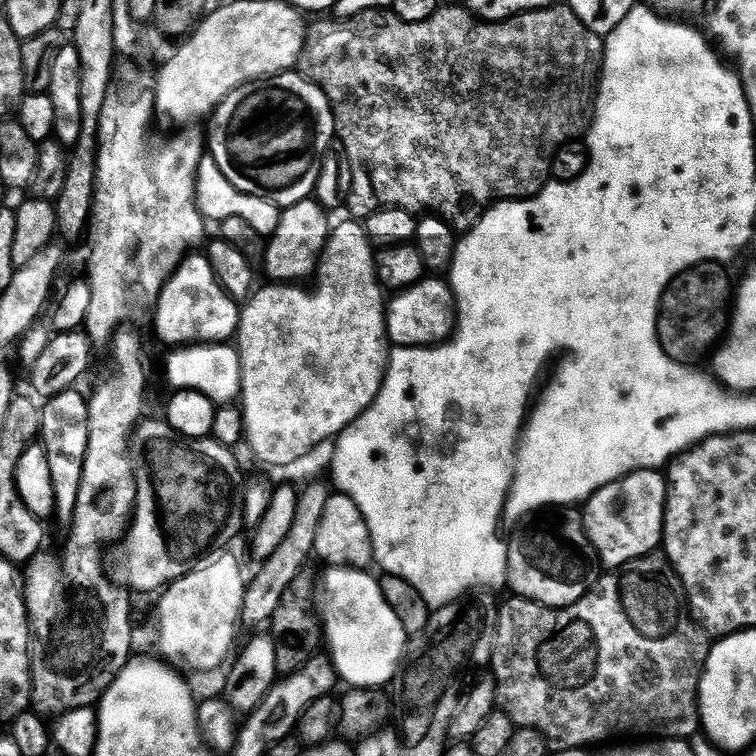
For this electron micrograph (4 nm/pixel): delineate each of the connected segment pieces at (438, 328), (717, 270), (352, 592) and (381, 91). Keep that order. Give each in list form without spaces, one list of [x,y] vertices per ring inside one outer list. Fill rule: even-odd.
[[[425,278],[412,288],[405,288],[391,297],[386,308],[386,336],[401,348],[426,348],[443,344],[456,327],[456,298],[451,287],[440,278]]]
[[[720,262],[687,268],[682,275],[674,277],[672,284],[665,290],[664,297],[660,300],[660,317],[656,329],[662,350],[666,350],[666,354],[674,362],[699,365],[696,363],[721,343],[725,335],[723,332],[727,328],[729,331],[730,309],[734,299],[732,300],[732,280],[724,268],[727,267]]]
[[[329,567],[327,571],[324,580],[322,576],[322,608],[324,604],[322,620],[326,625],[326,640],[328,636],[328,644],[332,647],[331,663],[339,679],[341,676],[346,683],[353,684],[356,690],[380,690],[383,684],[391,685],[400,671],[400,661],[404,658],[410,637],[404,632],[398,614],[388,605],[381,581],[376,581],[371,576],[373,574],[371,571],[358,568]]]
[[[556,2],[551,8],[535,8],[532,12],[517,12],[508,20],[489,22],[472,15],[467,7],[437,7],[436,13],[426,22],[402,22],[391,10],[372,8],[369,12],[345,19],[341,28],[325,34],[321,40],[307,45],[302,57],[302,72],[312,83],[316,84],[328,95],[328,101],[336,100],[340,92],[340,80],[344,80],[344,92],[356,92],[352,100],[360,100],[364,104],[364,112],[356,112],[356,120],[364,116],[364,120],[376,120],[376,132],[380,136],[372,136],[372,140],[380,140],[384,144],[384,136],[392,140],[392,160],[372,160],[368,172],[372,178],[375,196],[381,205],[389,208],[429,208],[429,213],[439,219],[447,220],[453,229],[471,230],[479,222],[480,217],[492,207],[494,201],[531,200],[544,189],[552,175],[552,160],[561,148],[571,145],[585,135],[594,115],[594,93],[598,88],[598,75],[602,70],[605,41],[598,33],[592,32],[579,20],[574,10],[567,3]],[[479,168],[488,168],[488,180],[484,176],[476,176]]]

